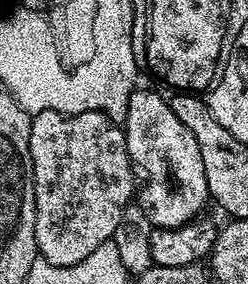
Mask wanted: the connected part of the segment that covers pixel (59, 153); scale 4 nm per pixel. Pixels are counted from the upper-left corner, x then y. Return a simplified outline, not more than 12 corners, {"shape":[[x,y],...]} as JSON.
{"shape":[[102,111],[30,121],[41,258],[113,240],[136,195]]}

